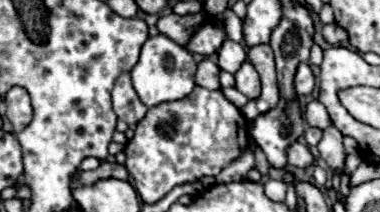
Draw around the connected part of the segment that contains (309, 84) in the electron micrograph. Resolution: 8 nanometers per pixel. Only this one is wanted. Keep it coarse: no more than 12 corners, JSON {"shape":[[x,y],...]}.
{"shape":[[307,63],[295,75],[295,91],[307,95],[315,89],[315,75]]}

